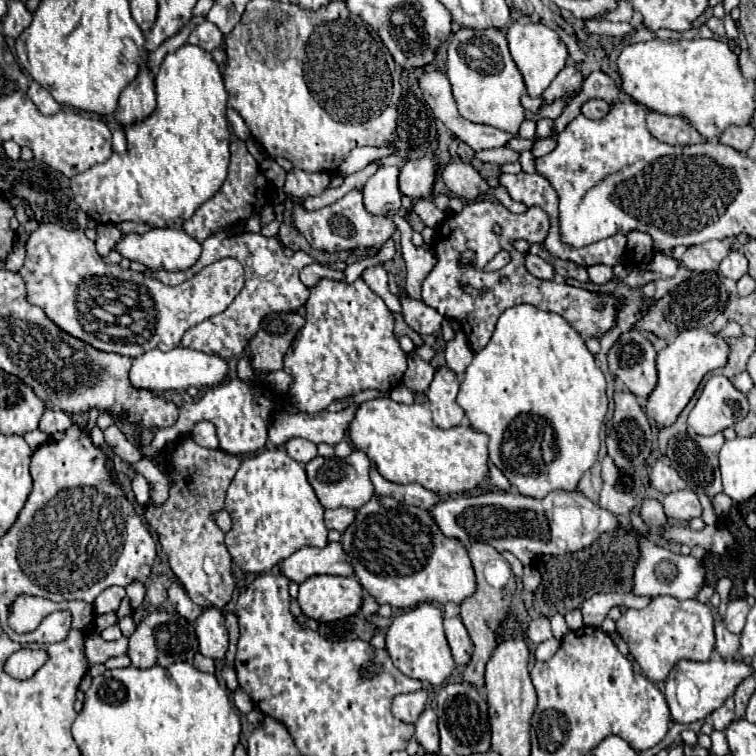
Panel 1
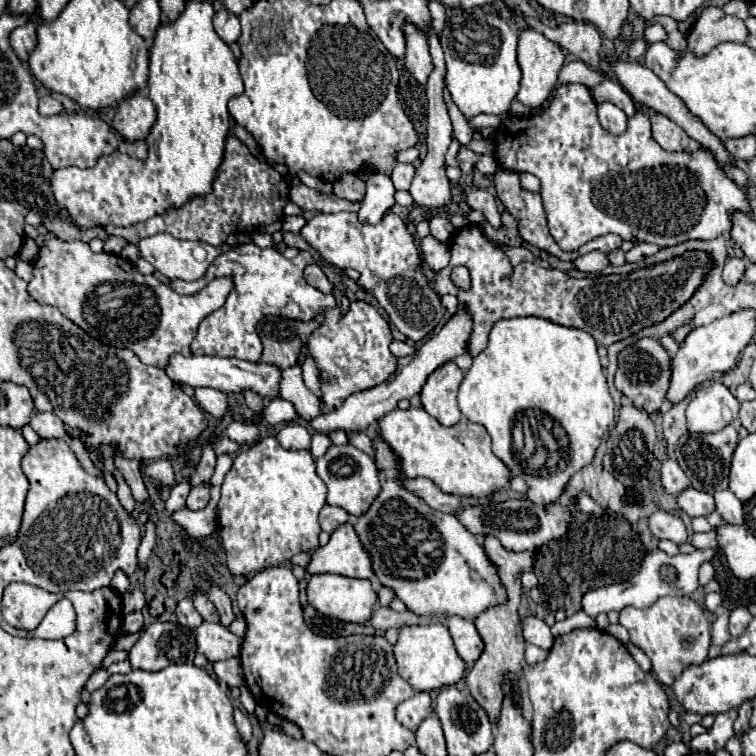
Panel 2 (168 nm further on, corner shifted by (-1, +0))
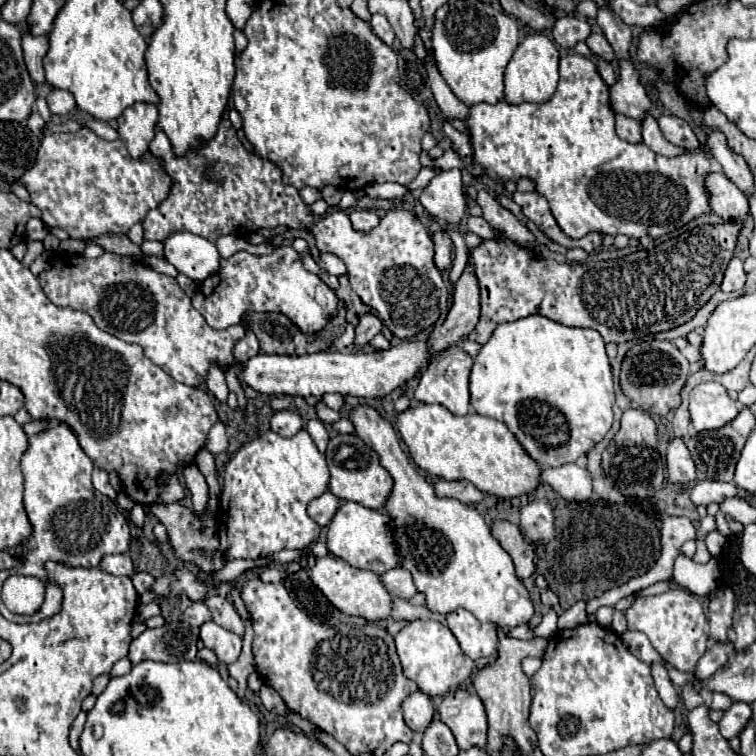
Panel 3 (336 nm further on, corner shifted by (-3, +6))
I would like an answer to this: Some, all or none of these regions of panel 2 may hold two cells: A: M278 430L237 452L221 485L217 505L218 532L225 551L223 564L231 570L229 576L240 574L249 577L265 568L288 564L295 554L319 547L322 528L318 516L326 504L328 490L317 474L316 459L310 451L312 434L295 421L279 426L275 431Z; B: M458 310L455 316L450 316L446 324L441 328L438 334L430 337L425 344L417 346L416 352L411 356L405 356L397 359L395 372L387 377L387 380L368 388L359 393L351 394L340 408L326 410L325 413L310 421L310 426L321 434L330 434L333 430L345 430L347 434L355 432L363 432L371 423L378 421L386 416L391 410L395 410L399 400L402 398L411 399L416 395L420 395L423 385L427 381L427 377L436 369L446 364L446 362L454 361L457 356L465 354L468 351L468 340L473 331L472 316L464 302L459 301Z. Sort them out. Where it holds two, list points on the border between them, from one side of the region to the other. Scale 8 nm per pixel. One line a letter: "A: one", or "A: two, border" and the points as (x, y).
A: two, border (274, 434), (275, 439), (286, 449), (309, 450)
B: one

